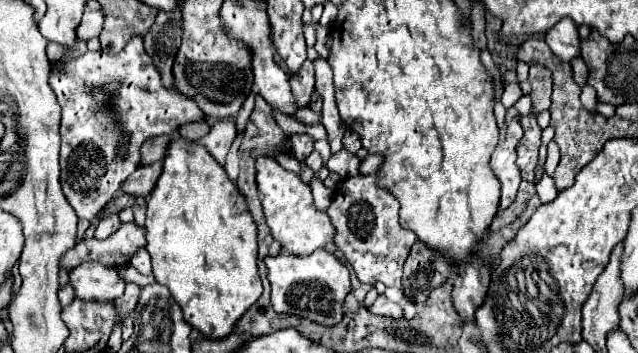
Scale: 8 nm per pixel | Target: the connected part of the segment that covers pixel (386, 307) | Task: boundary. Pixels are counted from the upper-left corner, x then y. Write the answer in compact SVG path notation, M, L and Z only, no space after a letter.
M379 295L379 297L375 299L375 303L369 305L367 309L369 309L373 315L381 315L381 317L393 317L393 319L399 319L399 317L403 315L403 309L401 309L397 303L387 301L383 295Z

